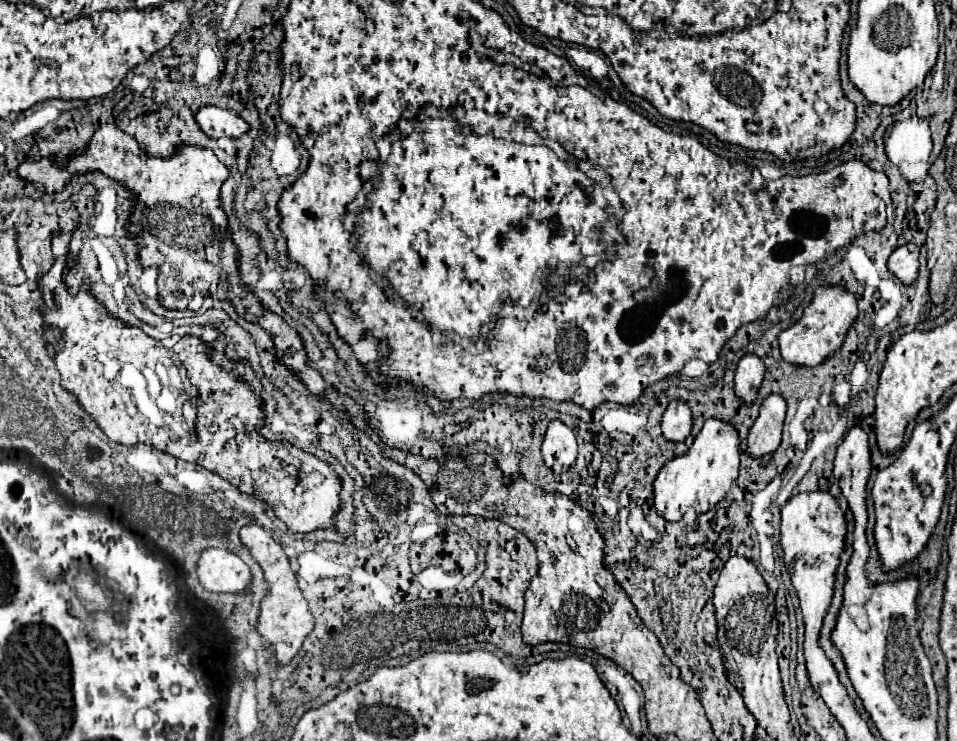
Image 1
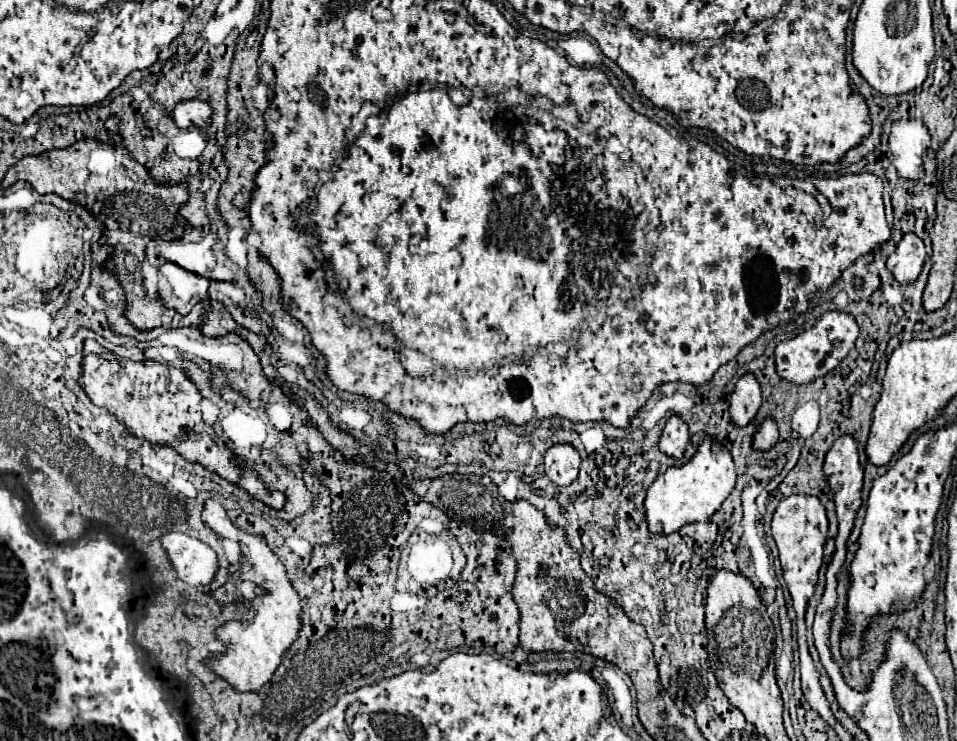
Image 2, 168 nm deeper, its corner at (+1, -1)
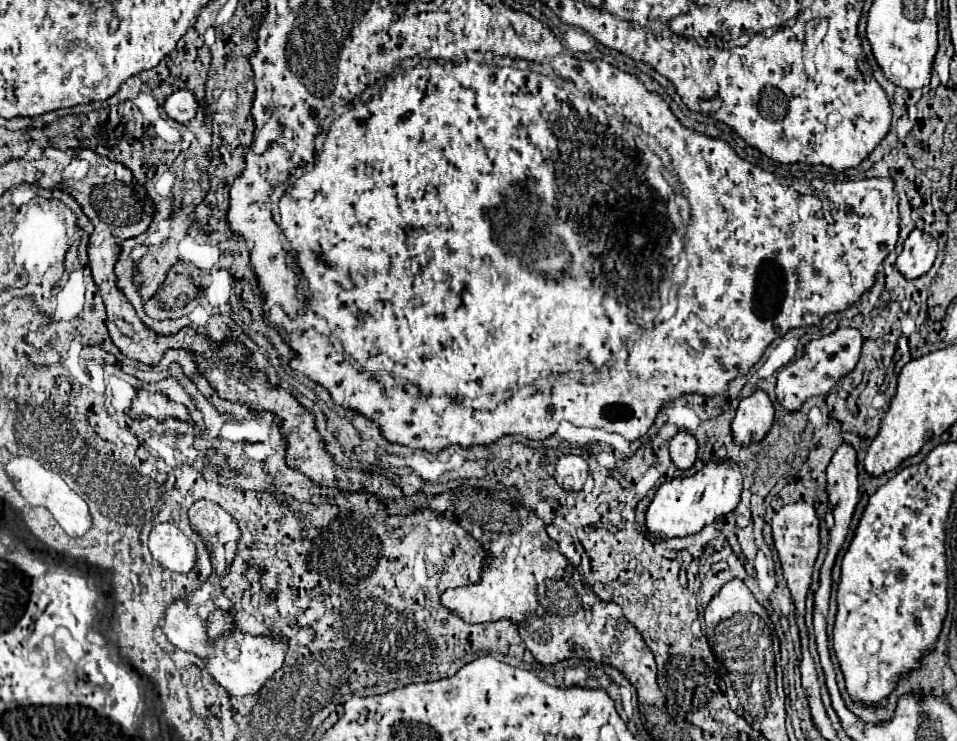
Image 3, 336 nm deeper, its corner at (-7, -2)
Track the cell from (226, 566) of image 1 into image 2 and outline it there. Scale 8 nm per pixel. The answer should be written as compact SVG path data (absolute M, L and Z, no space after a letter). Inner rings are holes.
M165 531L159 543L181 581L189 585L207 585L213 581L217 555L209 545L177 531Z

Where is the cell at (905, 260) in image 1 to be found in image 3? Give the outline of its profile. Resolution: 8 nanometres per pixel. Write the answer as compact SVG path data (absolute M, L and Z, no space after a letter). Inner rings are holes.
M913 230L903 244L903 252L899 254L895 266L907 280L915 280L931 270L935 256L937 240L923 230Z

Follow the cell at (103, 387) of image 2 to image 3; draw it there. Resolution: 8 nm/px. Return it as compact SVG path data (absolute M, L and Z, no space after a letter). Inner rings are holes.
M145 388L135 390L135 396L127 408L127 414L133 420L155 418L157 422L163 422L167 418L179 418L183 422L193 422L189 416L189 410L183 404L169 400L169 396L161 392L149 392Z

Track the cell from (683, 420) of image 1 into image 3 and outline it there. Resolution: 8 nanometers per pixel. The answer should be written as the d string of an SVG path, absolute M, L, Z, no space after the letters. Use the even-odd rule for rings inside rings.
M685 430L677 432L671 440L669 452L671 452L671 460L675 462L677 468L681 468L681 470L691 468L695 458L697 458L697 440L695 440L695 436L685 432Z

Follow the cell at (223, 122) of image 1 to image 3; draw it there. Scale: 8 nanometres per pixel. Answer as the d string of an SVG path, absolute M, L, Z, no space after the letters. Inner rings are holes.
M177 90L165 100L165 110L169 118L179 124L189 124L197 114L197 100L191 90Z

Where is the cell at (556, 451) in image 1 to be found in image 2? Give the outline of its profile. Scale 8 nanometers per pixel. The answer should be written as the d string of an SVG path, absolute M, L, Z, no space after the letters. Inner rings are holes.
M553 445L545 453L545 473L555 485L569 485L577 479L579 453L571 445Z

